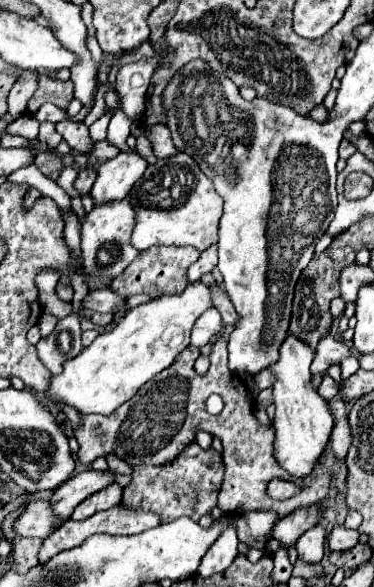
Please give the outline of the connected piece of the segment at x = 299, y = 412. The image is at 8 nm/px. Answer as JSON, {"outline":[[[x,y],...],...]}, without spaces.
{"outline":[[[288,333],[280,345],[280,357],[268,369],[274,373],[274,429],[276,429],[276,459],[292,477],[306,477],[312,471],[314,461],[322,455],[328,437],[332,433],[332,413],[328,413],[326,401],[312,387],[310,363],[314,359],[312,349],[306,343],[300,343]]]}

